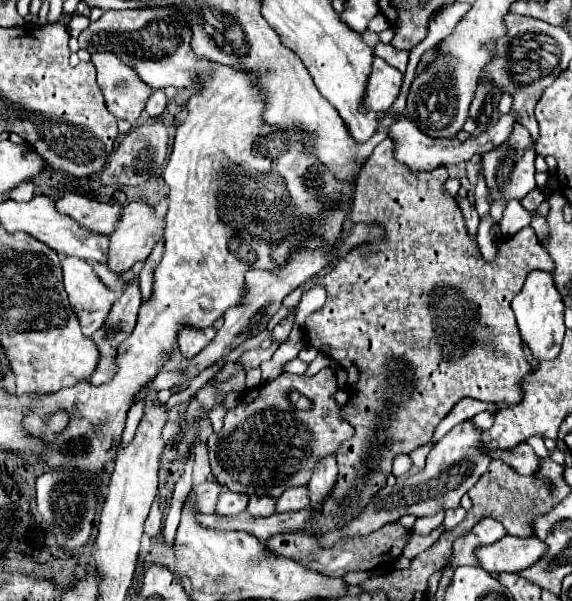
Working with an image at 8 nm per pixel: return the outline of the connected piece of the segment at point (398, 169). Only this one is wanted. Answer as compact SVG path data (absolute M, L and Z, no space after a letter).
M382 140L376 150L370 154L370 158L364 162L364 168L358 174L358 188L354 192L354 206L352 206L352 222L358 224L378 224L384 228L384 238L374 240L374 242L364 242L356 248L352 248L340 262L338 266L324 276L322 280L308 280L306 284L324 284L328 290L328 298L326 304L312 312L306 318L306 342L310 346L314 346L316 350L332 356L334 360L338 360L346 370L352 370L352 378L348 378L348 384L352 388L352 394L356 400L350 400L344 406L344 418L356 428L354 436L350 440L346 440L340 450L336 452L336 460L338 460L338 482L336 488L332 492L332 496L324 502L324 506L318 510L320 512L320 520L318 520L318 528L320 530L330 530L338 524L342 524L344 520L352 520L360 514L360 510L370 502L370 498L376 494L376 490L380 490L386 484L386 476L392 472L392 460L396 454L408 454L412 450L416 450L418 446L424 446L428 442L432 442L432 434L436 430L436 426L448 416L448 412L454 408L454 404L466 396L482 400L482 402L490 402L490 404L518 404L522 398L520 392L520 380L532 369L531 365L526 360L522 348L521 337L517 328L516 319L511 309L512 298L522 290L522 284L528 276L528 272L532 270L548 270L552 272L552 260L546 254L544 248L540 248L540 242L536 238L536 232L528 226L522 228L516 236L512 238L502 238L498 240L498 256L494 262L486 264L480 256L480 250L476 246L476 242L468 236L466 226L464 226L464 218L460 208L456 206L456 202L452 198L448 198L442 192L442 184L448 178L446 168L436 168L432 172L412 172L410 168L404 168L404 164L398 164L398 160L394 160L392 156L392 140Z

